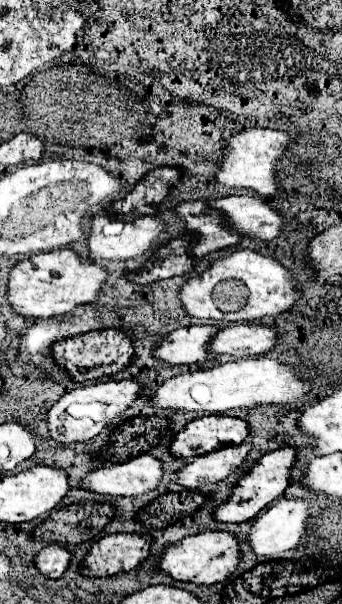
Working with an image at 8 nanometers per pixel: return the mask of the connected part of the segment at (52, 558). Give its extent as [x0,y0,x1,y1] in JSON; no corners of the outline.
[33,544,71,578]

